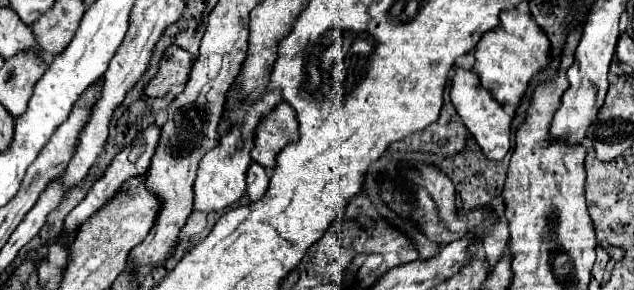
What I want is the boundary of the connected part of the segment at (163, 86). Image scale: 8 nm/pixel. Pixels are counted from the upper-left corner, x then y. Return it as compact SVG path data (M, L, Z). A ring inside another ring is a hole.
M168 48L166 56L160 62L160 72L154 80L148 82L146 94L160 98L170 92L172 86L182 86L188 82L194 58L182 48Z

